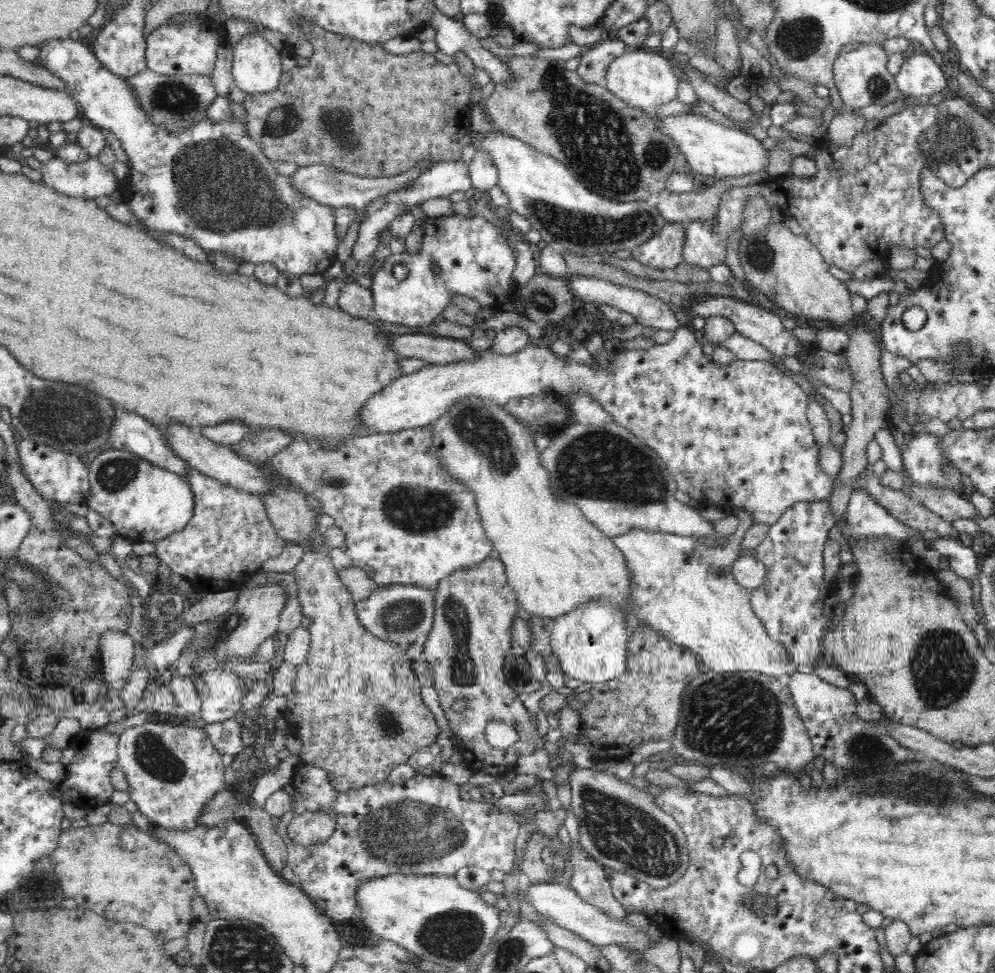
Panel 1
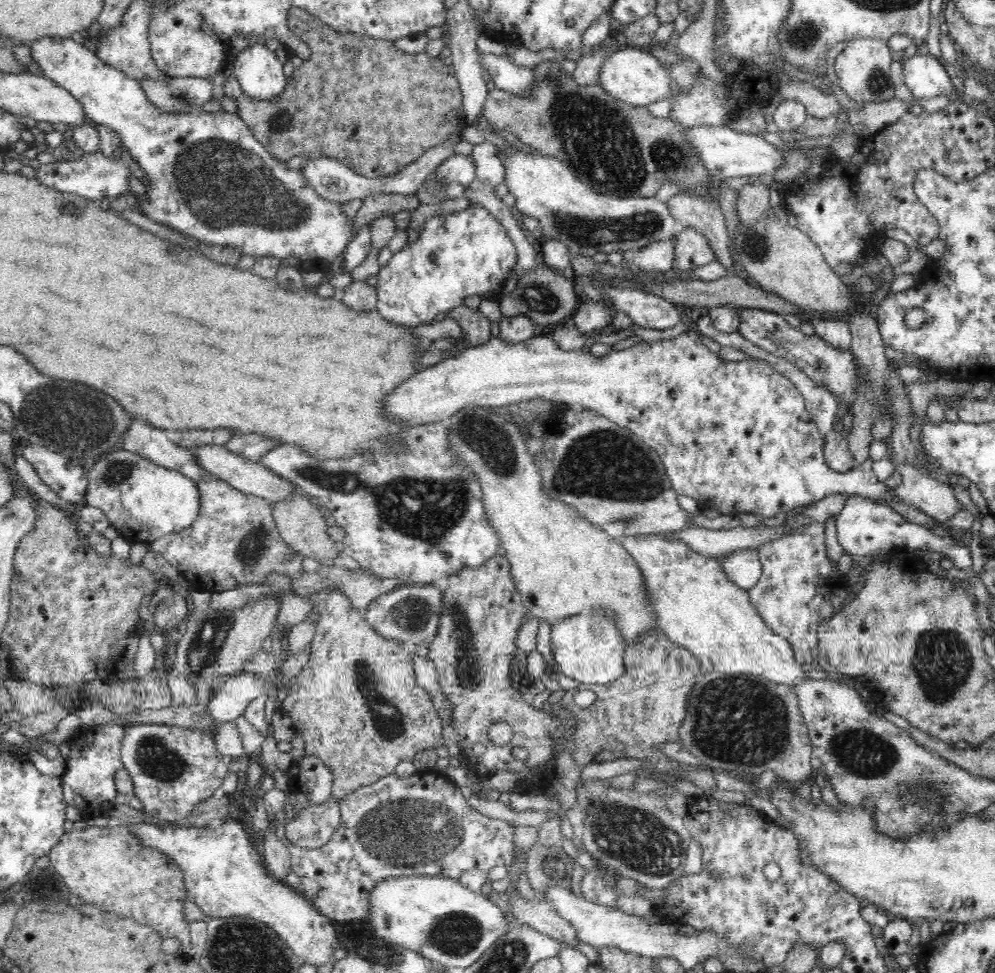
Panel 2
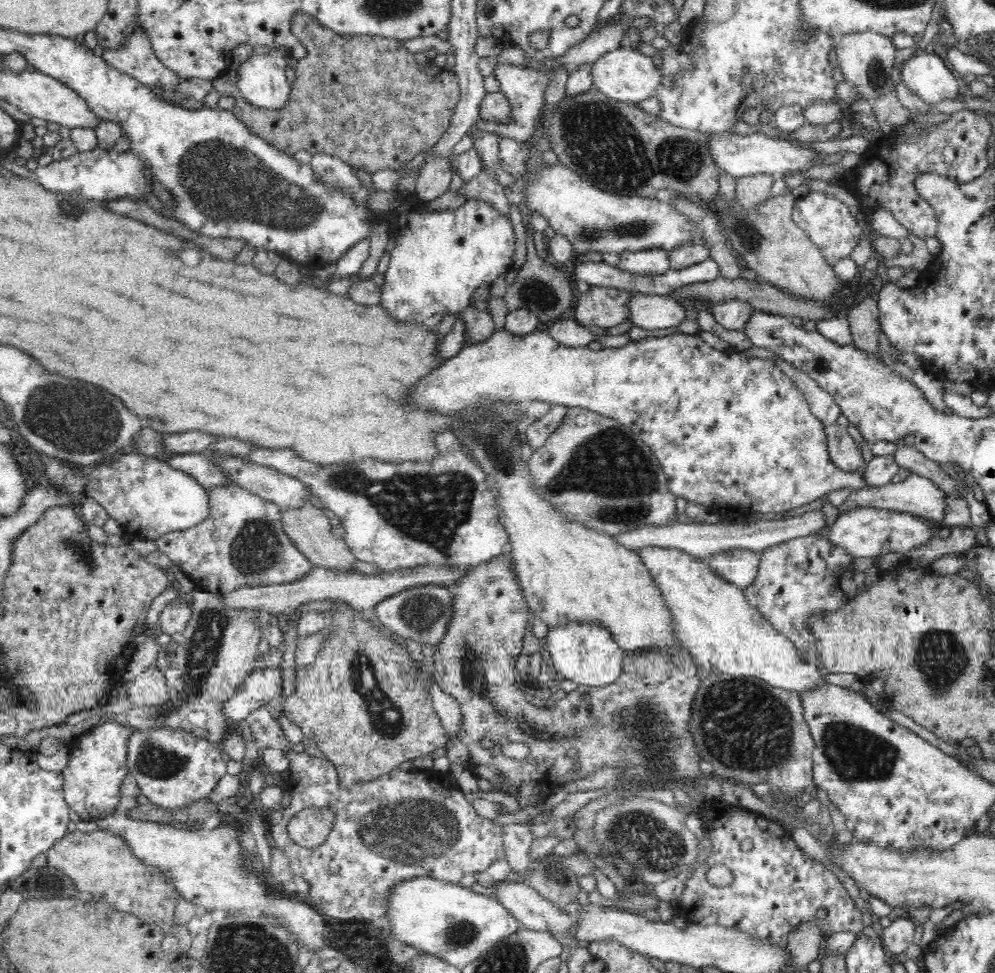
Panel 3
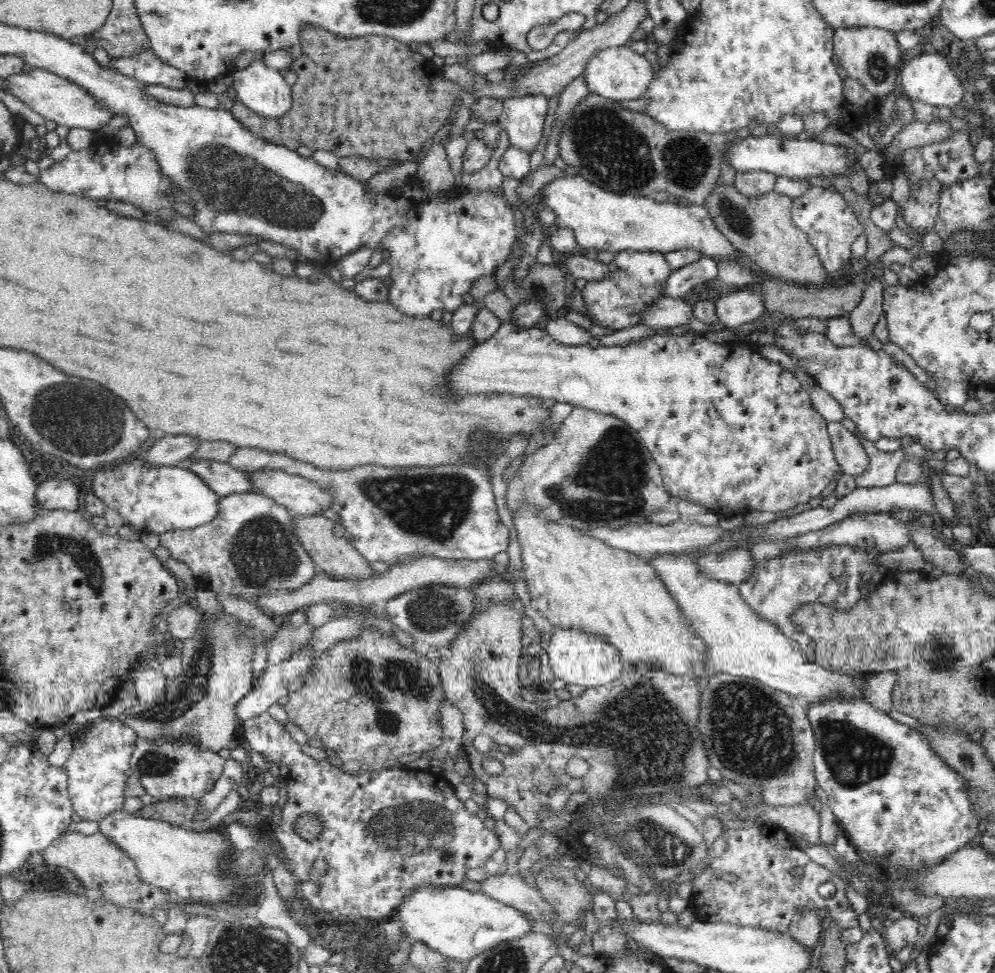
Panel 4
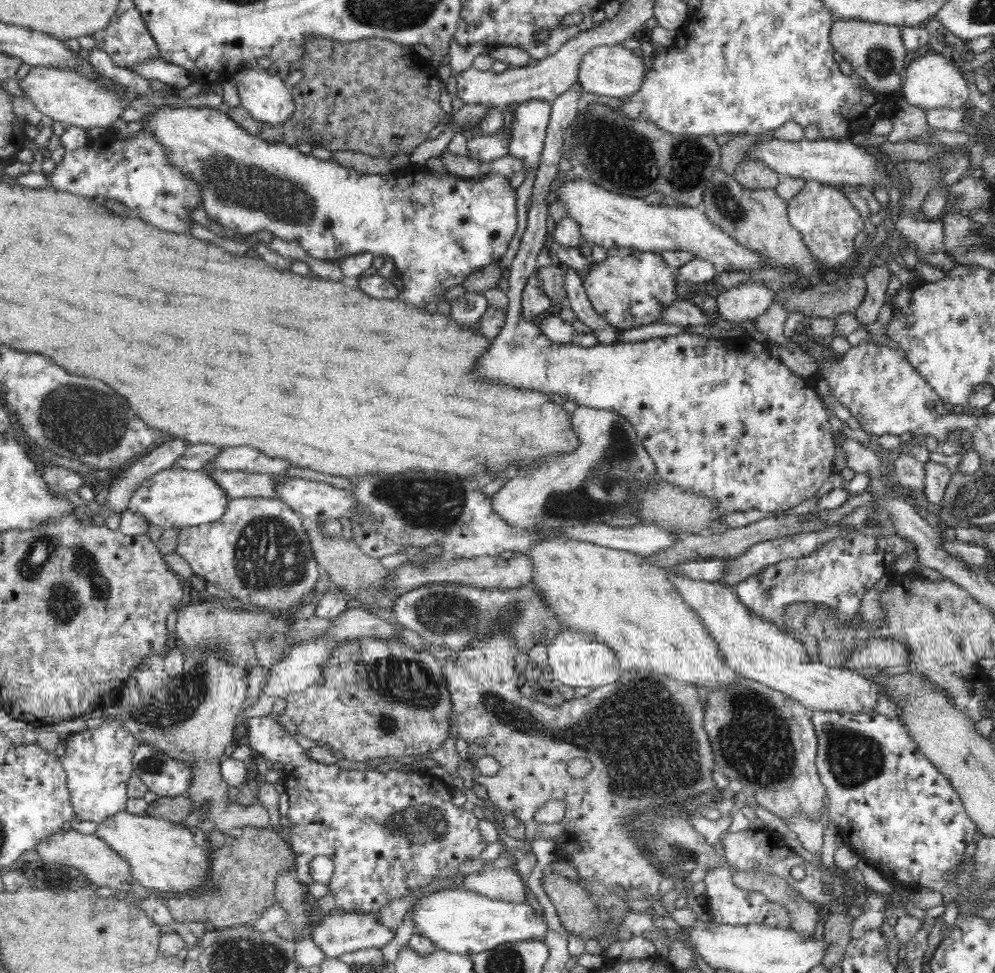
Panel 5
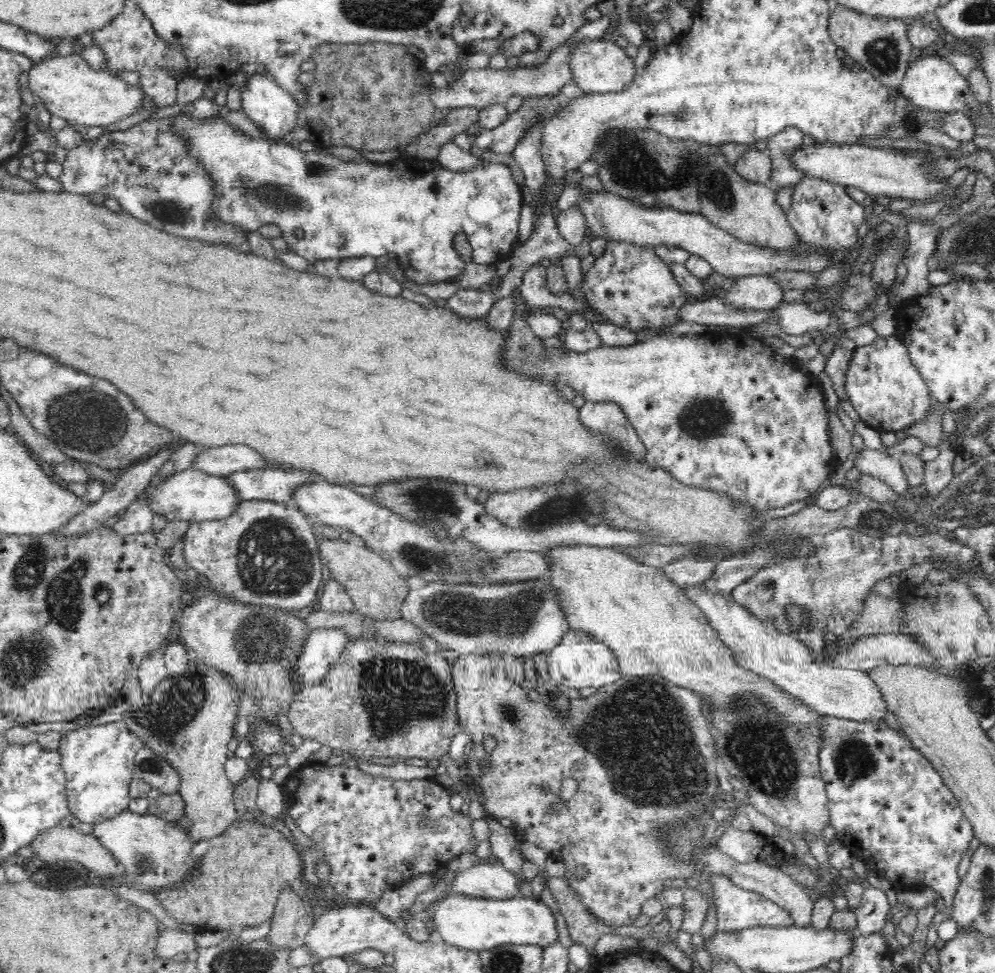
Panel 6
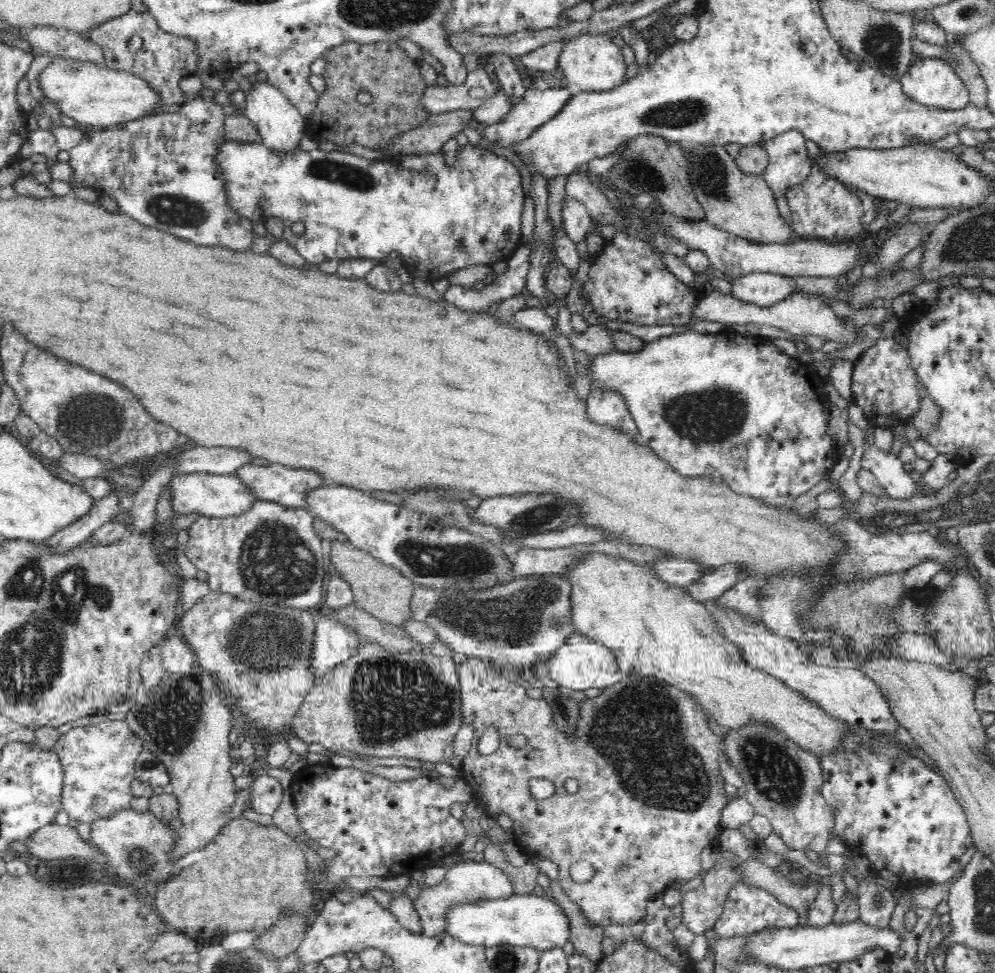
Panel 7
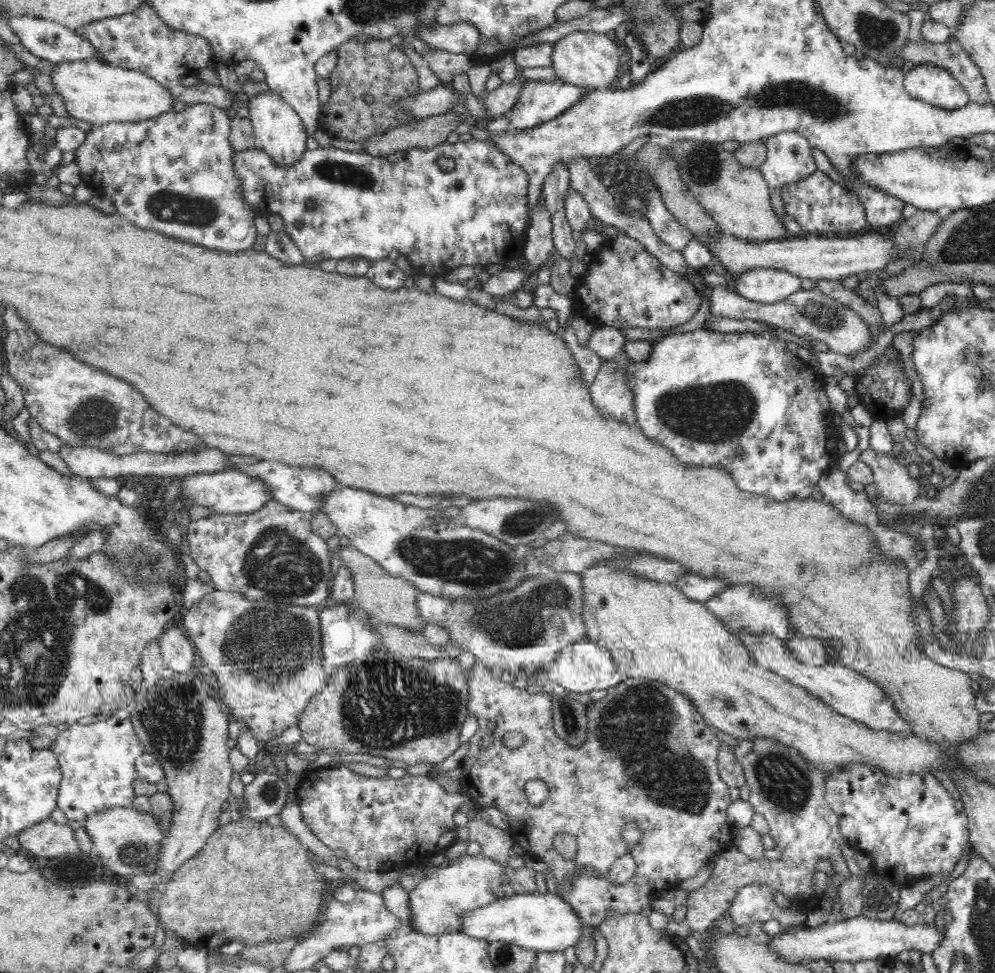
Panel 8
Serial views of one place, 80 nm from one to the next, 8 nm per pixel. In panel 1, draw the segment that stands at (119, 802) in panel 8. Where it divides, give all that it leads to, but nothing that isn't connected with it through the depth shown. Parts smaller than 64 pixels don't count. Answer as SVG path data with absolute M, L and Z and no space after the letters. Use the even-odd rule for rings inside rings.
M94 729L80 731L72 739L70 745L75 750L74 758L66 766L66 776L58 784L58 788L63 792L63 796L69 802L86 810L94 810L98 804L111 800L115 790L111 783L110 774L112 770L119 766L118 746L120 733L104 731L104 729Z

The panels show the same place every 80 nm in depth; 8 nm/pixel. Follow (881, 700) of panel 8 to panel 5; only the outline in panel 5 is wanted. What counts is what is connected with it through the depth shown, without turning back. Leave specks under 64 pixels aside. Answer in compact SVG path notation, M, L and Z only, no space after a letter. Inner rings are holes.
M675 566L666 568L666 574L686 603L702 617L712 638L720 645L720 654L736 673L786 694L810 713L816 710L842 714L878 713L880 688L872 681L871 673L813 661L798 635L783 633L777 624L754 615L738 601L734 586L724 586L719 581L692 582L680 578L675 574Z

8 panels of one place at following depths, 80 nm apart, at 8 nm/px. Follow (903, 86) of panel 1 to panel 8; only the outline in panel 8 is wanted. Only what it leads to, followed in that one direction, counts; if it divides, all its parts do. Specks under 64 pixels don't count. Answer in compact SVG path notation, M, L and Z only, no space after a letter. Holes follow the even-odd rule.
M932 65L906 69L904 87L912 98L946 110L964 108L969 94L948 71Z

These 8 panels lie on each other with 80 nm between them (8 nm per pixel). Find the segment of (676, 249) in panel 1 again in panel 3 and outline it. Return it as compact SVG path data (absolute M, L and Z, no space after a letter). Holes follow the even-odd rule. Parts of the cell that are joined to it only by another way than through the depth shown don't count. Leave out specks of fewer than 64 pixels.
M662 249L624 251L620 253L620 260L615 268L636 277L660 277L671 268L667 254L668 251Z

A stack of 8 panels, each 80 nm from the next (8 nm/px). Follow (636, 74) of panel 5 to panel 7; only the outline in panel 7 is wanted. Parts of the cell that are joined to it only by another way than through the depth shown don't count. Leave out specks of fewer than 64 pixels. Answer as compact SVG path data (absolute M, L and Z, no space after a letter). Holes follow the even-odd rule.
M580 34L568 39L559 57L558 66L562 77L578 91L605 91L616 88L626 81L627 65L621 50L610 36Z

